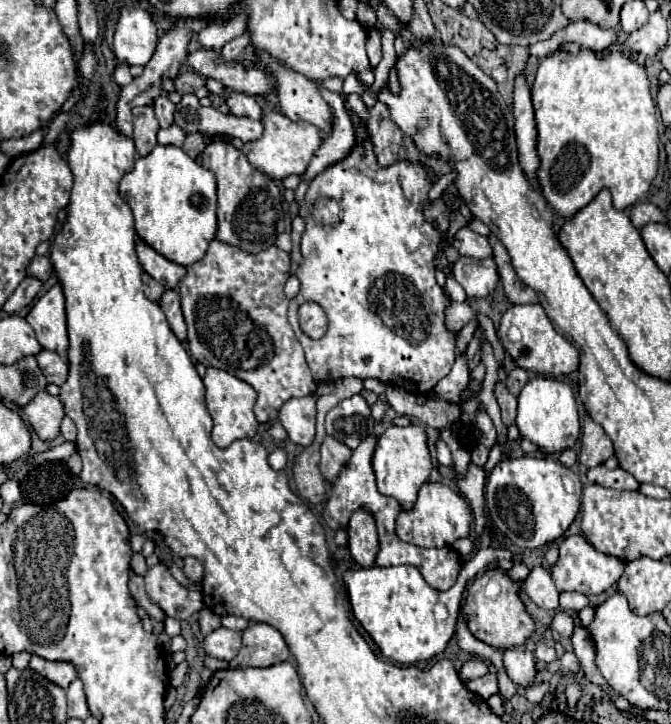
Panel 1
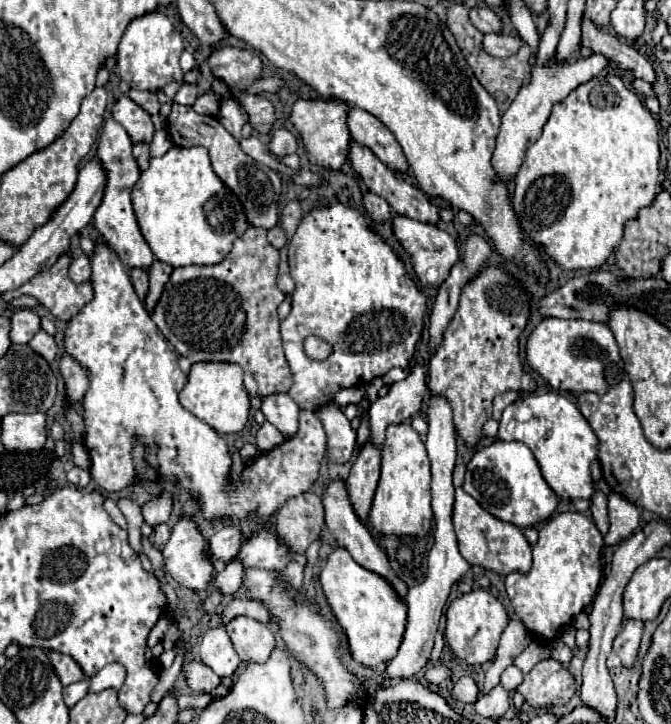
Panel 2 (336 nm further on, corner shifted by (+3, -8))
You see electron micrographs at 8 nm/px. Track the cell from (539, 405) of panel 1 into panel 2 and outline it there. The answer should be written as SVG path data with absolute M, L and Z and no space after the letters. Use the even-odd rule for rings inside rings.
M531 393L511 403L501 417L497 437L525 443L533 451L547 485L563 499L589 499L597 487L607 495L611 493L605 481L595 485L589 475L589 465L597 457L597 437L593 429L579 409L559 393Z

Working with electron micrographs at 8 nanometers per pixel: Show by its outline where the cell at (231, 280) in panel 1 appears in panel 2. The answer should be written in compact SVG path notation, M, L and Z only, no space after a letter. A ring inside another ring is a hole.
M249 227L239 239L235 239L233 249L217 265L189 265L177 267L171 273L169 283L151 315L165 339L177 349L179 355L187 357L191 363L199 361L221 361L237 363L245 371L245 387L251 397L267 397L275 393L285 393L291 387L291 371L283 355L283 341L279 333L277 307L283 303L285 293L277 287L277 265L279 251L267 243L267 231Z

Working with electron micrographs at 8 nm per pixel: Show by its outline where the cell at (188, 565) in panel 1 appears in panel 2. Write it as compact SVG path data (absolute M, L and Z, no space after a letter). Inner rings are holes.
M225 525L221 531L217 531L211 539L209 539L209 551L215 559L227 563L231 559L237 557L239 547L243 541L243 533L239 527L235 525Z

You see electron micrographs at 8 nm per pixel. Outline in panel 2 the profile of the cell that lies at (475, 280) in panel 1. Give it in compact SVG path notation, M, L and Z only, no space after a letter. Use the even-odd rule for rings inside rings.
M397 215L393 219L393 231L395 231L395 237L407 249L407 253L411 255L413 269L415 269L415 273L417 273L417 277L419 277L419 281L423 285L439 287L447 279L447 275L451 273L451 267L455 267L455 263L459 263L459 259L461 259L457 241L447 231L443 231L443 229L439 229L435 225L421 223L421 221Z

